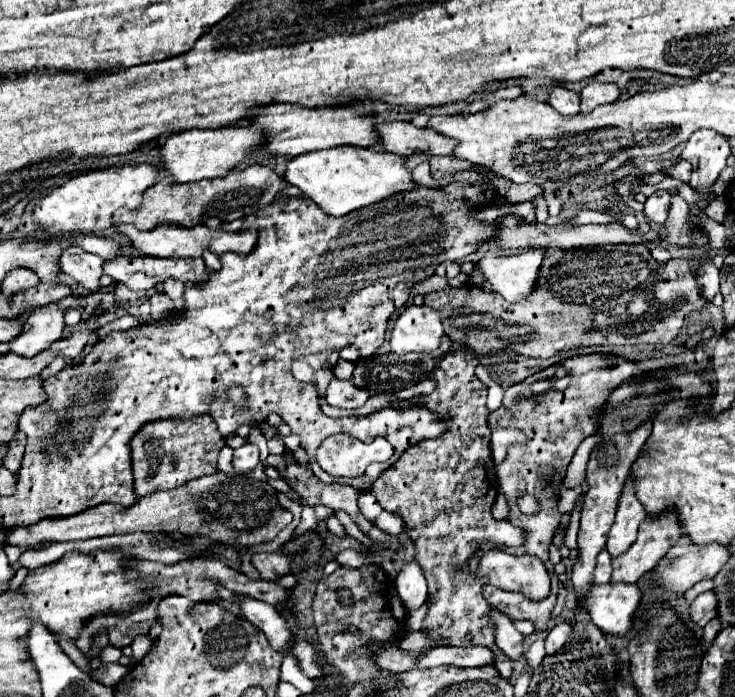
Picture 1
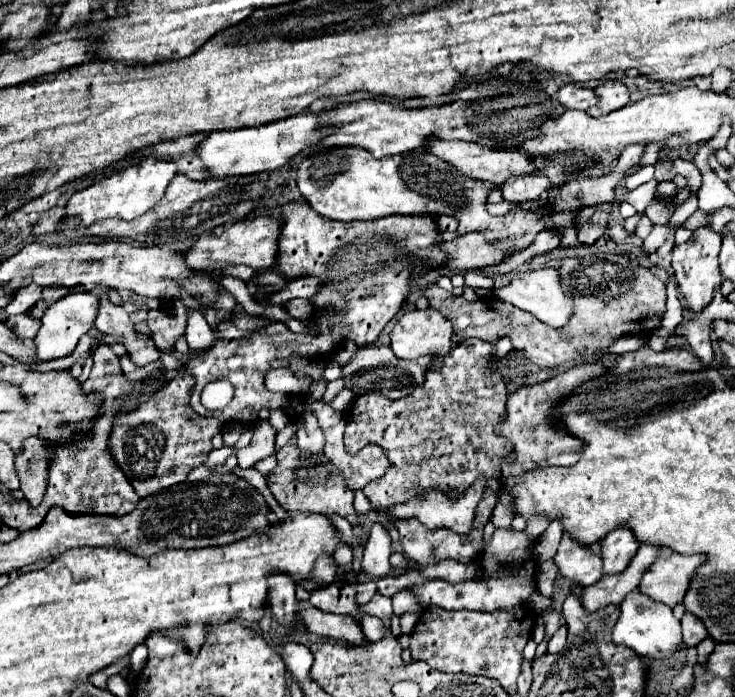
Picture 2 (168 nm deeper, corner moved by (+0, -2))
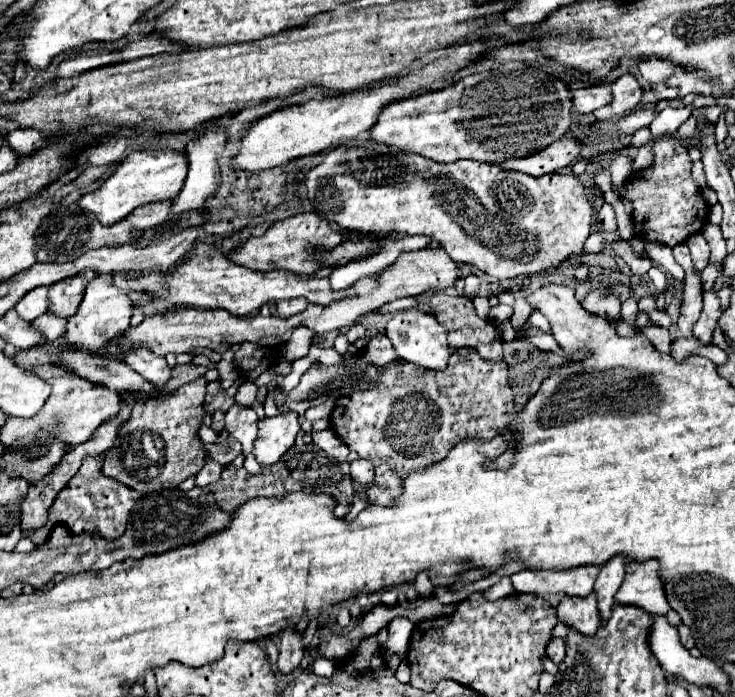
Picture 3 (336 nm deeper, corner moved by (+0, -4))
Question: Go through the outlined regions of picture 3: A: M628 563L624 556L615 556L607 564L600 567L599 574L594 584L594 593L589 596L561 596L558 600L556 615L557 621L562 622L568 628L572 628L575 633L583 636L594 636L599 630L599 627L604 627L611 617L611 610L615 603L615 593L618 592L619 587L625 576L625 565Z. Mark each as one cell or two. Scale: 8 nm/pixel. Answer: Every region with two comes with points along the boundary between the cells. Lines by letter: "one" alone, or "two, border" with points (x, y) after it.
A: two, border (594, 592), (600, 616), (600, 626)

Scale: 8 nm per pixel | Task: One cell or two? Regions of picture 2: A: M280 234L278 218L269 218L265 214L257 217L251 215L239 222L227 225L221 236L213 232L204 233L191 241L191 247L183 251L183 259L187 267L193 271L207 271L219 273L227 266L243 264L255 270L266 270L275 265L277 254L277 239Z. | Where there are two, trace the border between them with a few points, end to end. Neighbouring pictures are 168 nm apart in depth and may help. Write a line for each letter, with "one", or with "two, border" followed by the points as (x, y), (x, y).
A: one

